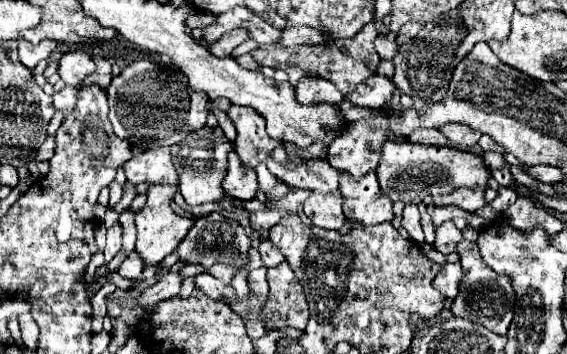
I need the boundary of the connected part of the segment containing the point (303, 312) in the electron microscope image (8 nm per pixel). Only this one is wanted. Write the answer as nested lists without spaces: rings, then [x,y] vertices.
[[[282,262],[276,268],[268,270],[268,286],[270,296],[262,310],[264,318],[268,320],[268,328],[272,328],[272,314],[278,312],[288,328],[304,330],[310,316],[308,304],[304,292],[300,290],[300,282],[296,282],[296,276],[292,274],[288,262]]]

